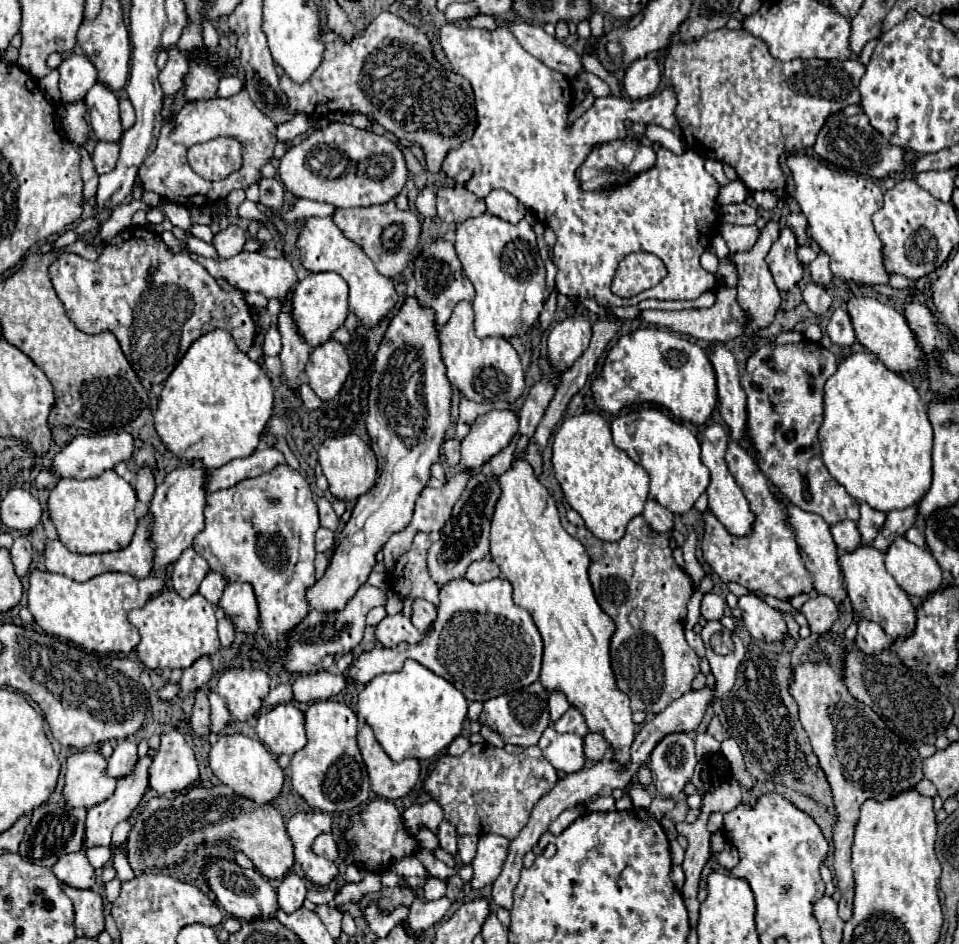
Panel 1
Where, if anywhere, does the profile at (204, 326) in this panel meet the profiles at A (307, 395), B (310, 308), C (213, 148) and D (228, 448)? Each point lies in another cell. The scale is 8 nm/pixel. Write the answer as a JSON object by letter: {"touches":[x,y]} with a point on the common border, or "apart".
{"A":"apart","B":"apart","C":"apart","D":{"touches":[197,339]}}

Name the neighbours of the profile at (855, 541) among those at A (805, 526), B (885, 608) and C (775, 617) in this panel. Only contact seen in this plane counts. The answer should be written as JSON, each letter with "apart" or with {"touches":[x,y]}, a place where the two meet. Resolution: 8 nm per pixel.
{"A":{"touches":[834,540]},"B":{"touches":[851,551]},"C":"apart"}

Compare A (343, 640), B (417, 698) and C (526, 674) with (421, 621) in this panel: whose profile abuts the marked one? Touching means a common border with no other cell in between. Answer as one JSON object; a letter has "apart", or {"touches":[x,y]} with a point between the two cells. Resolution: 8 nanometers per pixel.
{"A":"apart","B":"apart","C":{"touches":[432,621]}}

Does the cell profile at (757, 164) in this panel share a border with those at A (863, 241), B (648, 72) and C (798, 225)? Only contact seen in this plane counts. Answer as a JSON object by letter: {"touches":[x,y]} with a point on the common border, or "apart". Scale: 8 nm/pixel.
{"A":{"touches":[791,154]},"B":{"touches":[661,71]},"C":"apart"}

